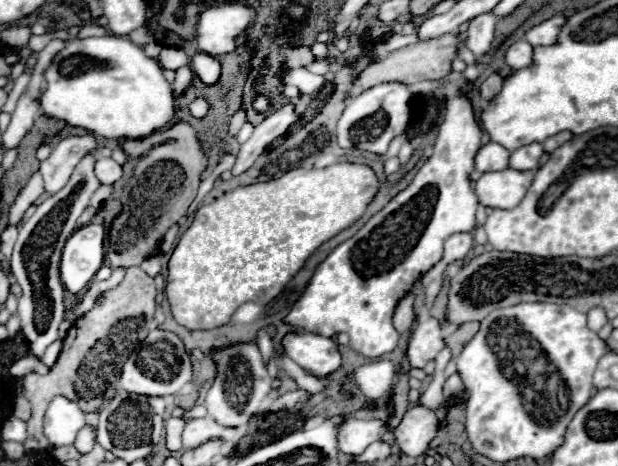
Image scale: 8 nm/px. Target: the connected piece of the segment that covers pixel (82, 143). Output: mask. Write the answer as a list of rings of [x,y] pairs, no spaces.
[[[93,134],[85,136],[69,136],[61,140],[51,156],[41,162],[39,172],[47,184],[47,192],[59,192],[63,184],[71,178],[71,172],[75,170],[75,164],[87,156],[87,152],[97,150],[97,138]]]

